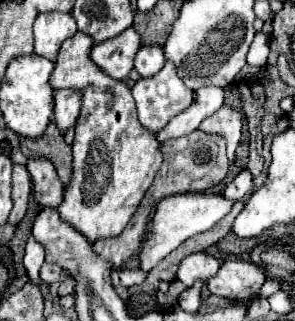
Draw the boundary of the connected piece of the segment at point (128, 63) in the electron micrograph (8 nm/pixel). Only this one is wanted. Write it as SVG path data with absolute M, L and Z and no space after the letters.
M130 27L124 35L104 41L90 49L90 59L112 79L126 79L134 67L134 55L142 47L140 35Z

